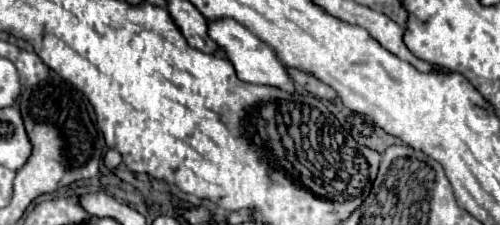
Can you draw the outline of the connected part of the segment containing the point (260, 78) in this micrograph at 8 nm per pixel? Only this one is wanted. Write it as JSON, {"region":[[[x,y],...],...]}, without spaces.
{"region":[[[208,20],[208,36],[218,44],[218,48],[232,62],[240,80],[248,84],[276,86],[280,90],[294,92],[294,84],[286,72],[286,66],[278,60],[278,56],[274,56],[274,50],[268,44],[262,44],[258,36],[254,36],[248,28],[242,28],[242,24],[238,24],[236,20]]]}

